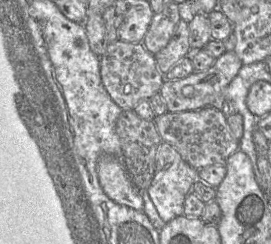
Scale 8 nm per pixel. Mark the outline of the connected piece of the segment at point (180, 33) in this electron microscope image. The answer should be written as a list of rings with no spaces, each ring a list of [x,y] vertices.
[[[181,19],[168,44],[155,54],[157,67],[165,75],[177,62],[190,56],[192,52],[188,23]]]

